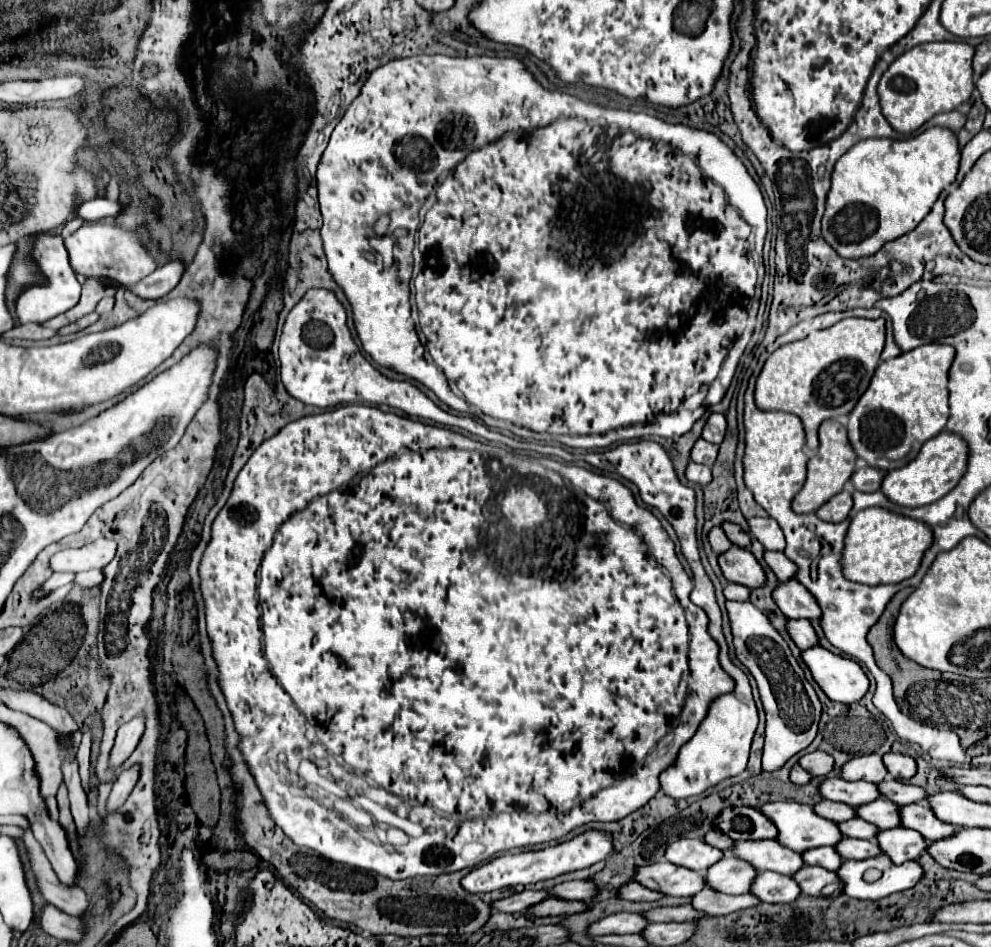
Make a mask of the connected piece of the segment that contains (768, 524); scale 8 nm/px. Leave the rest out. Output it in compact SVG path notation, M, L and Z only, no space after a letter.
M754 517L754 519L748 519L748 525L750 525L750 535L754 535L768 551L772 551L772 549L784 551L786 549L784 533L772 517L766 517L766 519Z

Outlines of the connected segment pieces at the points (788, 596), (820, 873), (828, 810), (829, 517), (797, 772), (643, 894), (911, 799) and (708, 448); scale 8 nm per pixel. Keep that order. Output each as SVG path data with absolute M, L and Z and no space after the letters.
M790 581L790 583L780 583L778 589L774 591L774 599L780 605L780 611L788 619L808 619L808 621L820 621L822 611L802 583Z
M802 867L798 871L798 875L794 873L794 879L798 881L798 885L802 887L802 893L804 895L822 895L822 889L830 883L838 885L838 889L834 891L834 895L840 895L842 893L842 881L838 879L838 875L834 871L828 871L824 867Z
M820 801L818 805L814 805L814 811L818 815L822 815L824 819L830 819L830 821L848 821L852 817L858 817L856 815L856 809L850 807L850 805L844 805L844 803L836 803L836 801Z
M842 491L842 493L838 493L836 497L832 497L826 505L822 505L816 515L818 515L820 519L824 519L824 521L840 523L840 521L848 519L848 515L850 515L850 511L852 511L852 505L854 505L852 495L850 495L848 491Z
M794 765L792 773L790 773L790 779L792 779L792 783L796 783L796 785L806 785L806 783L810 783L812 775L810 775L808 771L804 771L800 765Z
M638 881L624 885L620 893L622 893L620 895L622 899L630 899L630 901L656 901L656 899L664 897L664 895L658 895L658 891L650 891L648 887L640 887Z
M884 779L878 785L878 791L882 791L882 795L886 799L890 799L890 801L894 801L898 805L926 801L926 795L928 795L928 791L924 791L922 787L916 787L916 785L898 781L898 779Z
M704 439L696 441L696 445L692 447L692 461L696 461L696 463L704 463L704 465L712 467L716 457L718 457L718 445L706 443Z

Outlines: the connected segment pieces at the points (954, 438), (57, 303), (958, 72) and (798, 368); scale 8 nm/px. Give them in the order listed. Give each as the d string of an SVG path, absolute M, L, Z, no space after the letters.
M944 429L940 435L924 443L924 447L920 449L914 461L886 475L882 483L882 493L896 505L904 505L904 507L930 505L942 499L942 495L948 495L956 487L958 479L962 479L962 473L966 473L968 455L970 455L970 447L966 447L966 441L958 433L950 433Z
M40 233L38 239L36 239L36 243L34 243L34 253L32 253L32 257L36 259L38 267L42 269L46 281L28 287L28 289L22 291L22 295L18 297L18 301L16 301L16 313L18 313L20 323L28 323L28 321L44 323L44 321L48 321L50 317L56 317L56 315L72 309L72 307L78 303L78 299L80 299L80 283L78 283L78 279L76 279L74 269L70 267L68 253L66 253L66 247L64 247L60 235Z
M962 41L922 43L900 55L878 83L882 113L898 133L914 133L938 113L952 111L970 101L974 93L974 47Z
M842 319L836 325L814 331L806 339L776 349L756 381L756 405L762 411L786 411L802 419L806 429L806 453L818 451L818 427L826 419L848 415L864 395L880 363L886 341L886 321Z

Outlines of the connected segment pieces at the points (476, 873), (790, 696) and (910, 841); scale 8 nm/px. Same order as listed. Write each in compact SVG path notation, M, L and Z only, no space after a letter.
M586 831L584 835L578 835L578 837L564 841L556 847L546 847L546 849L540 849L540 851L522 851L522 853L500 855L500 857L492 859L490 863L484 863L482 867L472 869L462 879L462 887L470 893L488 893L488 891L496 891L496 889L510 887L510 885L530 885L530 883L538 883L542 879L558 877L558 875L568 873L568 871L590 867L590 865L598 863L600 859L608 857L610 851L612 851L612 837L610 835L604 835L600 831Z
M728 601L726 609L732 621L736 655L742 661L742 665L746 665L754 675L766 709L766 741L762 755L762 771L772 773L782 769L790 757L794 757L814 741L820 723L822 703L816 697L812 683L806 679L798 659L792 655L788 643L774 629L770 619L762 611L758 611L758 607L754 607L750 601Z
M906 827L886 829L878 833L878 845L884 855L888 855L896 865L906 861L916 861L926 853L926 839L918 835L918 831L910 831Z

